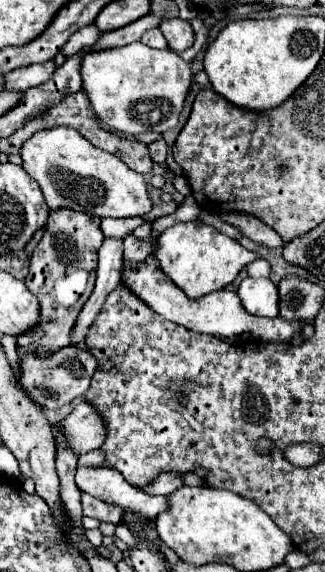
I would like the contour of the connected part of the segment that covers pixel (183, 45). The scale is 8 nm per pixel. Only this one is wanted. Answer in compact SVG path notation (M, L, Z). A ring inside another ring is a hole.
M173 18L173 20L165 20L159 28L161 28L163 36L167 38L171 50L183 52L193 46L193 28L189 22L185 22L181 18Z

